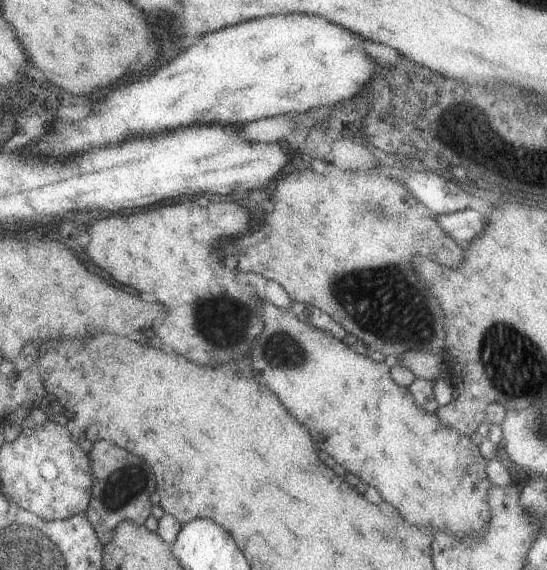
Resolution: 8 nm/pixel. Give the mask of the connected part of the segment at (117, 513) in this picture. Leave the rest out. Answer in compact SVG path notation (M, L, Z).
M94 441L87 452L87 457L92 472L92 494L84 516L90 522L98 540L105 545L112 540L114 528L119 522L130 521L137 525L144 524L144 520L150 515L149 498L156 492L155 474L140 458L128 454L126 450L118 448L112 442Z

